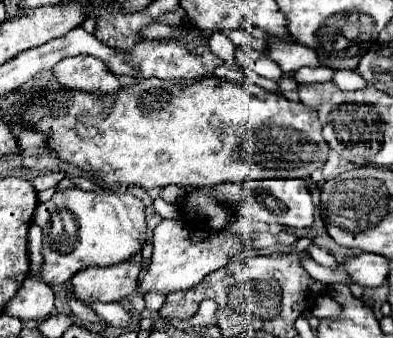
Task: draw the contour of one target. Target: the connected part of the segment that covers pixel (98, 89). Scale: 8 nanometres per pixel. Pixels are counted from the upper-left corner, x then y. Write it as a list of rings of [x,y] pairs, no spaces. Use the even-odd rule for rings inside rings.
[[[77,55],[59,61],[53,67],[59,83],[71,91],[85,91],[91,95],[115,95],[121,91],[119,79],[107,65],[91,55]]]

